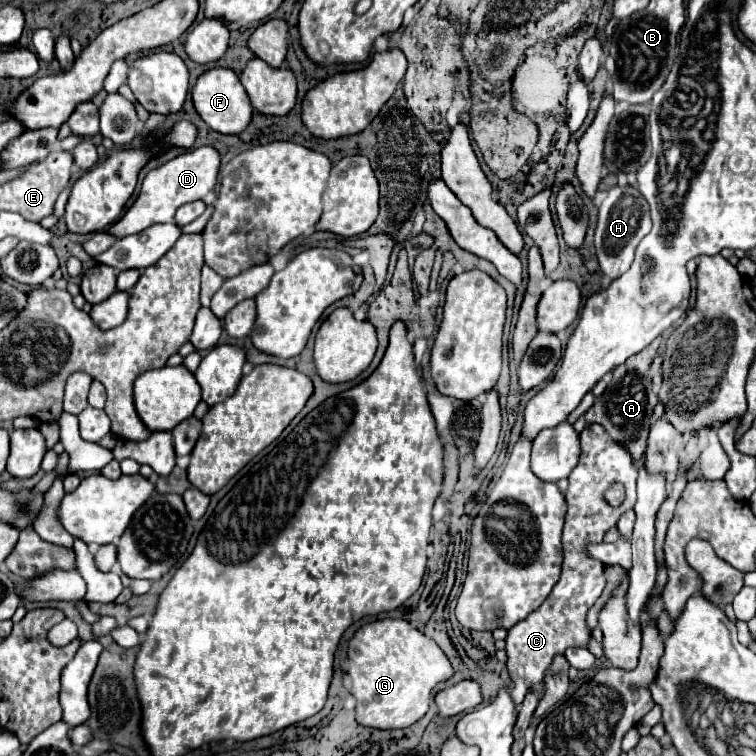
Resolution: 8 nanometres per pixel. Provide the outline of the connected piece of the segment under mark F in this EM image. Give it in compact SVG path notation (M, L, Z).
M228 68L206 70L198 78L198 82L192 90L192 100L194 100L198 114L204 118L204 122L220 134L244 132L248 128L248 124L252 122L252 116L254 116L254 108L250 106L250 98L246 98L246 90L240 84L240 78Z

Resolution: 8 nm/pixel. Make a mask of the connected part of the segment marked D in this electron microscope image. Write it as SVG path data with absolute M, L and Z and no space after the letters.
M200 146L196 150L188 150L180 156L176 156L174 160L162 164L156 170L150 170L142 182L140 194L136 198L136 202L128 208L128 212L108 230L118 236L124 238L128 234L138 234L144 228L158 224L158 222L172 222L176 210L182 204L194 202L204 198L208 192L212 192L218 186L218 174L220 174L220 164L222 164L222 154L214 148L214 146Z

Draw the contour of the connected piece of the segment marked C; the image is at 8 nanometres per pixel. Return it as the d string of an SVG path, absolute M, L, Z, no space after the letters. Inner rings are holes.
M598 424L586 426L586 430L580 432L582 442L582 454L568 476L570 486L566 492L568 502L568 514L562 534L562 550L564 550L564 562L562 562L562 574L550 596L542 602L542 606L528 614L522 622L514 624L508 630L506 636L506 654L508 654L508 672L510 678L518 680L518 670L522 670L524 684L528 690L538 690L538 698L544 696L544 676L550 668L550 662L556 654L564 654L566 648L588 648L590 642L590 630L586 626L586 614L592 608L592 604L600 598L606 578L604 578L604 564L590 558L586 554L588 544L602 542L606 530L616 526L620 516L630 510L636 502L636 476L638 468L632 460L630 450L622 446L620 442L614 442L606 430ZM620 484L626 490L626 500L614 508L604 500L604 494L610 486Z

